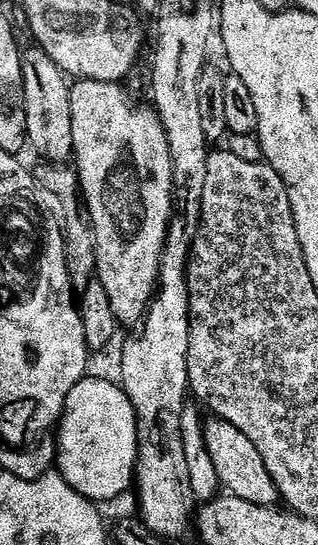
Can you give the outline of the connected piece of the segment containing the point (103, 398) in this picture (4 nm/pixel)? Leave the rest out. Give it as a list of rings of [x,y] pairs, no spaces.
[[[83,377],[68,393],[56,432],[56,470],[76,493],[95,505],[118,499],[134,483],[138,418],[117,382]]]

